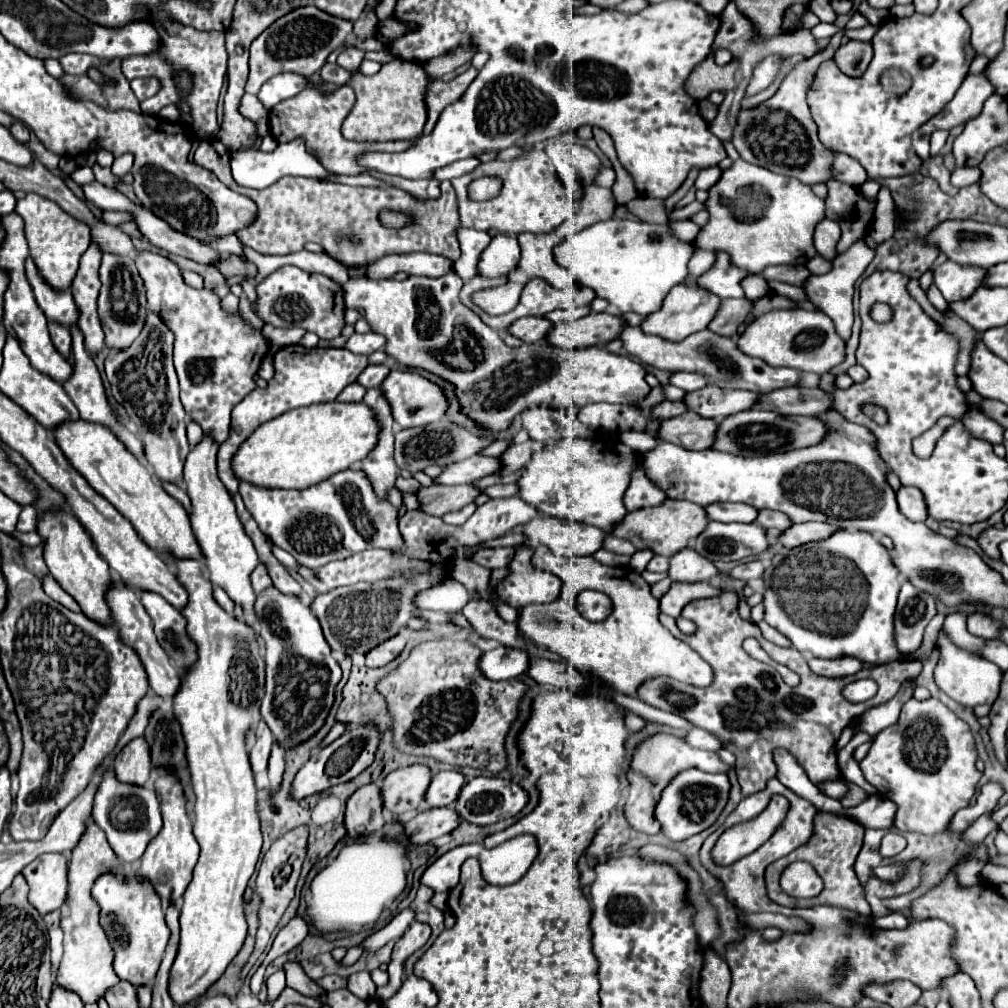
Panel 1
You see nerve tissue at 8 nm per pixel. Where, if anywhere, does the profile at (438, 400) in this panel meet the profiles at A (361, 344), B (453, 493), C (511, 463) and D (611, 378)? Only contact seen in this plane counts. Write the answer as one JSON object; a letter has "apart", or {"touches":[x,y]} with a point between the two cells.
{"A":"apart","B":"apart","C":"apart","D":{"touches":[404,367]}}

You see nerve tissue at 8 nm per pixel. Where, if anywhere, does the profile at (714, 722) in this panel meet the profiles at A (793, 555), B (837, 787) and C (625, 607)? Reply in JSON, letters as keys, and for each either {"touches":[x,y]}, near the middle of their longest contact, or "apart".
{"A":{"touches":[888,662]},"B":{"touches":[828,780]},"C":{"touches":[676,678]}}

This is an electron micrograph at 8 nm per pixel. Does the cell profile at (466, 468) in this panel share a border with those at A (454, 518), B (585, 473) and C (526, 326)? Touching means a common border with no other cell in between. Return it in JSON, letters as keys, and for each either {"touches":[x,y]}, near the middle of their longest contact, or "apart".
{"A":"apart","B":"apart","C":"apart"}

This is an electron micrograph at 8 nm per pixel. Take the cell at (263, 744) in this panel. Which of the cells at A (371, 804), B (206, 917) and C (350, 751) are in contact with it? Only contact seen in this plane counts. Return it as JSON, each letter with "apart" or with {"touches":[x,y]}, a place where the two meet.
{"A":"apart","B":{"touches":[250,764]},"C":"apart"}

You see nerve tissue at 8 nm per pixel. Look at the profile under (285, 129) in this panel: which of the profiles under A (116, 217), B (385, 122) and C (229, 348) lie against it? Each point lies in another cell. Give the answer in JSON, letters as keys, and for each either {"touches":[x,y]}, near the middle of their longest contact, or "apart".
{"A":"apart","B":{"touches":[364,141]},"C":"apart"}

